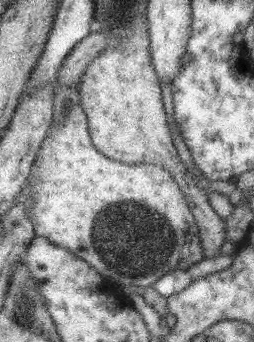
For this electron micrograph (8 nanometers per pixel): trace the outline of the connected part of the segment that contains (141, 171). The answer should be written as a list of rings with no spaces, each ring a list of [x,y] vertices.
[[[69,102],[65,107],[65,115],[61,119],[59,125],[50,127],[45,135],[45,139],[39,145],[39,151],[35,159],[33,159],[32,168],[30,169],[30,177],[25,185],[32,185],[31,208],[28,210],[29,218],[33,223],[34,236],[43,237],[45,240],[59,247],[69,250],[77,257],[85,260],[97,273],[101,274],[103,279],[113,283],[114,286],[130,286],[137,285],[139,287],[149,287],[153,285],[155,279],[159,279],[167,271],[186,270],[189,266],[197,263],[203,258],[203,250],[201,250],[201,241],[198,228],[194,223],[193,216],[187,208],[184,196],[181,194],[179,187],[174,183],[172,176],[169,175],[164,168],[156,164],[123,164],[115,162],[105,157],[100,151],[97,151],[91,143],[89,132],[87,131],[87,122],[83,110],[75,103]]]

